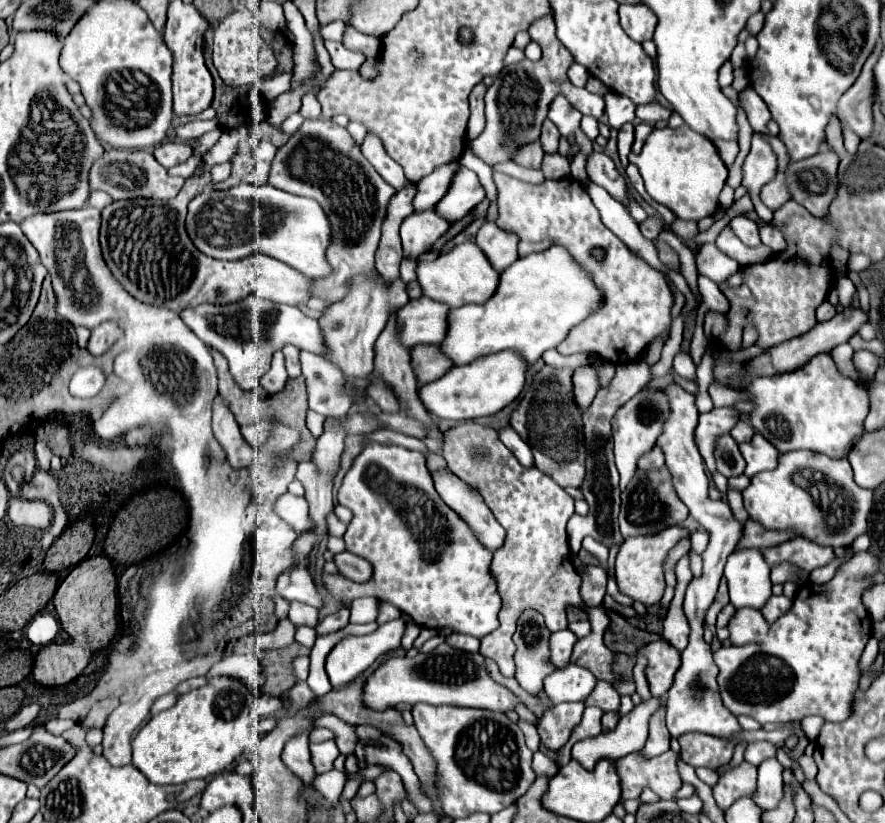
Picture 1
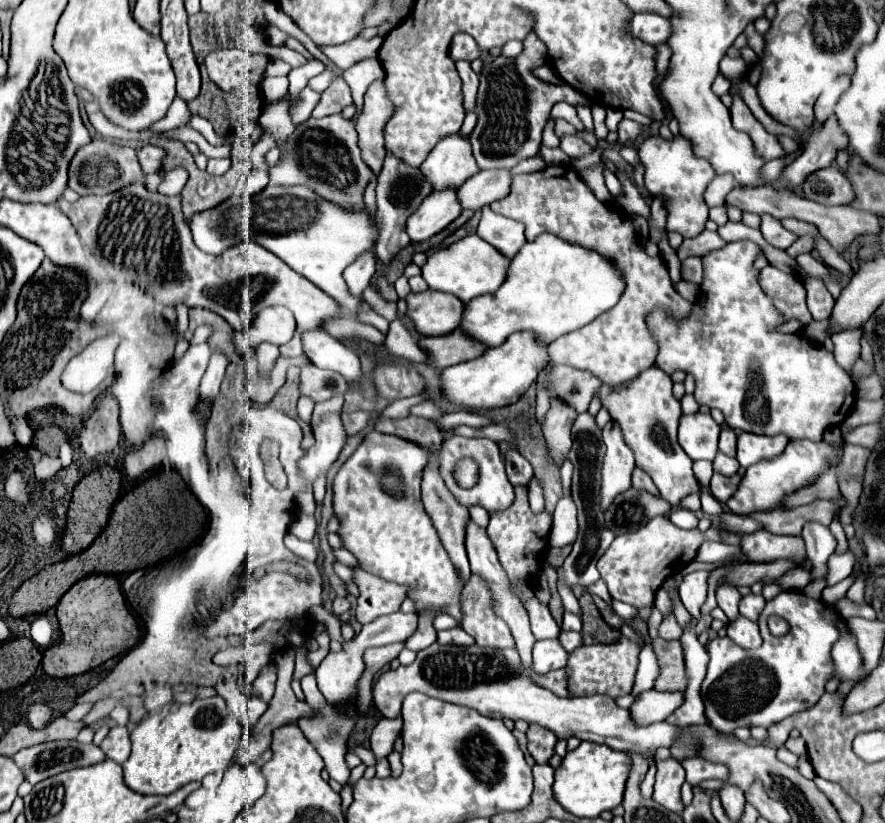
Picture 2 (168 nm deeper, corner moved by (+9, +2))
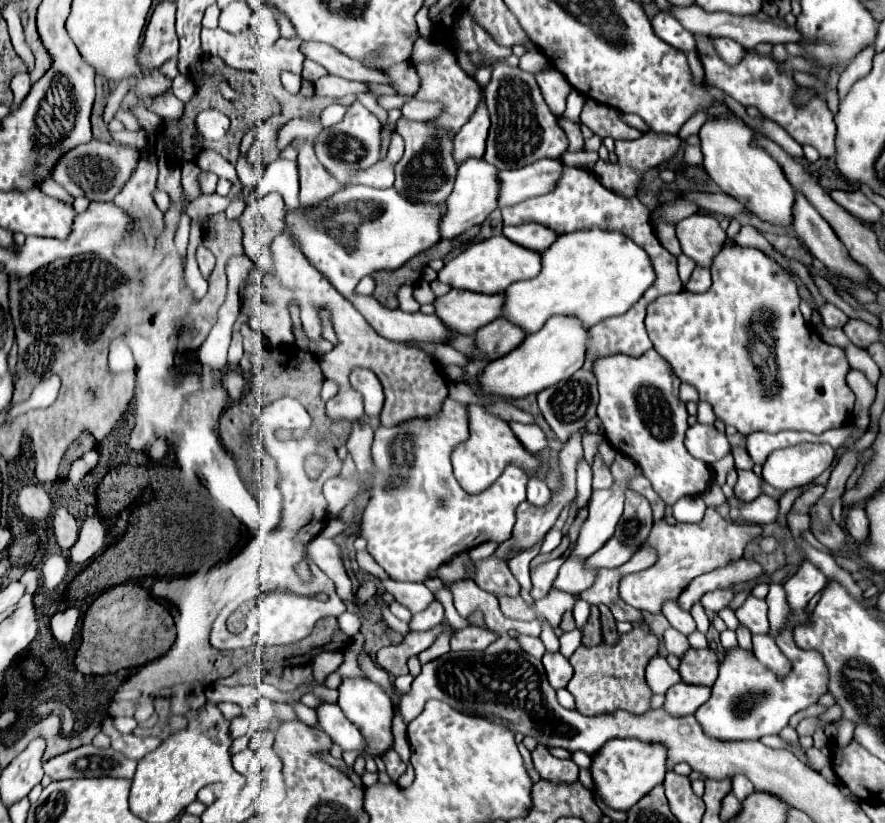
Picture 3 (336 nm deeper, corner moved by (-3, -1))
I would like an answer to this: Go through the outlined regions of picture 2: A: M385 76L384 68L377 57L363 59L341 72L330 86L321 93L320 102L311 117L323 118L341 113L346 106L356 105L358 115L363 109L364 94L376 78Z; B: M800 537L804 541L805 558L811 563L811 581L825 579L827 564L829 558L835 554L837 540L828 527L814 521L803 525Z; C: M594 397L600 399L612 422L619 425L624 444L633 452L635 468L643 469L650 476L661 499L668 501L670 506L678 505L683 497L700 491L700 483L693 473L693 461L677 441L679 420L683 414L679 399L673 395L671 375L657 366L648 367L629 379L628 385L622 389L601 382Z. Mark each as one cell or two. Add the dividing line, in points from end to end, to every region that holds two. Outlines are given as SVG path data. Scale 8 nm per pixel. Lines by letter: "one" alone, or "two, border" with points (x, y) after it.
A: two, border (341, 75), (350, 91), (353, 104)
B: one
C: one

